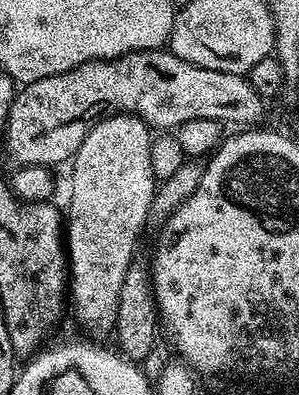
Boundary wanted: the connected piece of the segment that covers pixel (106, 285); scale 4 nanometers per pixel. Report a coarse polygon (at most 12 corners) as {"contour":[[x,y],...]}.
{"contour":[[108,116],[72,157],[68,292],[98,330],[158,185],[152,130]]}

